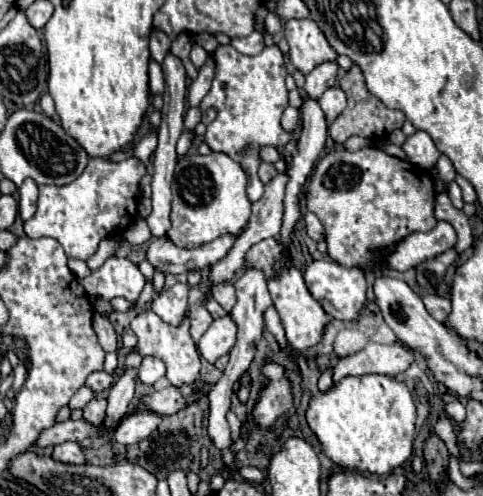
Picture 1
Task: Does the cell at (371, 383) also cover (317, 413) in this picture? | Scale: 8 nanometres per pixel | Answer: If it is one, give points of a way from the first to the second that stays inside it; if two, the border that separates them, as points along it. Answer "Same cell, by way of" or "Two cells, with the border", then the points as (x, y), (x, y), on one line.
Same cell, by way of (335, 409)

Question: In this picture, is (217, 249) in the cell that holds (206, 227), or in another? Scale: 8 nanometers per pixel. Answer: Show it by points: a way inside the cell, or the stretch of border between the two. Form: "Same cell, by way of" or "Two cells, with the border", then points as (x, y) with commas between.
Two cells, with the border (167, 237), (180, 248), (192, 249), (193, 247), (200, 247), (208, 242), (212, 242), (212, 240), (224, 234), (236, 235), (245, 227)

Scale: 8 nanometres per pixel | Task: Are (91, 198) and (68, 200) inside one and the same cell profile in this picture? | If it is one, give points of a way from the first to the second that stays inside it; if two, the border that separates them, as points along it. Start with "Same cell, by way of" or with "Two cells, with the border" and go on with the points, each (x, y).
Same cell, by way of (79, 199)

